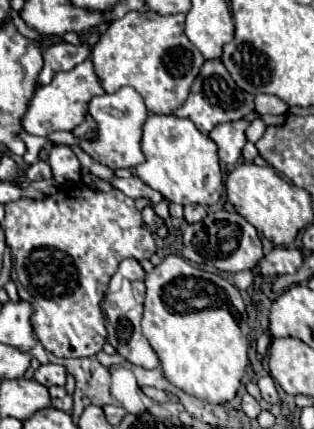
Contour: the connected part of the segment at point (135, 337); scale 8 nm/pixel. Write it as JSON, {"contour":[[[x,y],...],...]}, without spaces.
{"contour":[[[124,259],[118,265],[118,271],[110,279],[110,285],[104,293],[102,309],[106,315],[106,329],[108,329],[108,343],[120,353],[126,361],[132,365],[140,365],[144,369],[156,369],[160,365],[160,359],[156,357],[156,351],[148,345],[148,339],[140,331],[140,319],[144,311],[144,269],[136,259]]]}

